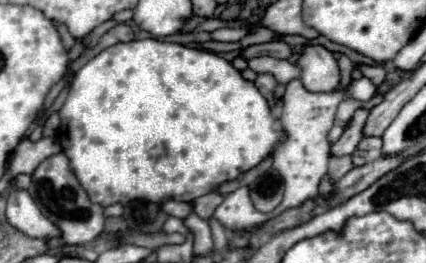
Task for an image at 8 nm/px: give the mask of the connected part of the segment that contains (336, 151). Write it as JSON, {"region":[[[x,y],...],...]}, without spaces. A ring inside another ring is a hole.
{"region":[[[358,108],[350,120],[350,124],[346,126],[342,138],[332,146],[332,154],[334,156],[346,156],[346,154],[354,154],[356,144],[360,142],[360,136],[364,134],[364,124],[366,118],[370,116],[370,108]]]}

